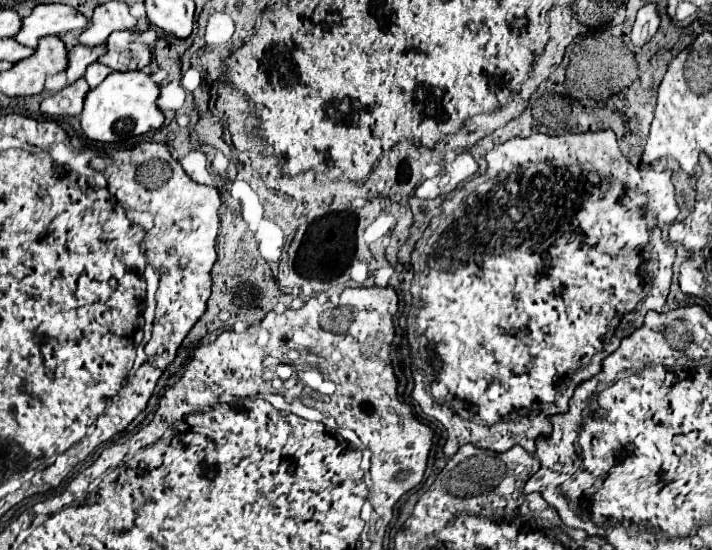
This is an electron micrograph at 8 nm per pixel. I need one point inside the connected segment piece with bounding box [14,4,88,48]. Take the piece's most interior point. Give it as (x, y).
(45, 19)

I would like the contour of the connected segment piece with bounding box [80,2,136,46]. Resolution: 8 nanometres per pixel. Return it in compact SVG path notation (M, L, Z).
M108 2L94 10L90 26L80 34L80 44L98 46L108 40L116 30L134 30L136 18L130 16L128 6L120 2Z

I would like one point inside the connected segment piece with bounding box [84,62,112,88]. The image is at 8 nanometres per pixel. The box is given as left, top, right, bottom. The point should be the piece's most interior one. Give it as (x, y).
(97, 72)

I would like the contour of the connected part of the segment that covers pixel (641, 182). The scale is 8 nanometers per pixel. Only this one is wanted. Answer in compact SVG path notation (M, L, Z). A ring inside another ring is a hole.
M612 130L584 132L584 134L562 134L562 136L546 136L546 134L536 132L528 138L518 138L518 140L514 138L514 140L508 140L504 144L488 150L486 152L486 162L488 162L488 168L486 168L484 174L466 180L462 184L462 188L458 188L454 192L452 198L442 202L442 214L430 220L430 224L424 232L424 238L420 238L416 242L416 246L412 250L412 258L410 258L410 266L414 270L414 284L420 290L420 300L418 300L418 308L412 308L412 312L408 314L408 324L412 322L412 328L416 328L416 334L420 338L424 338L422 348L426 348L432 354L432 358L436 358L440 362L440 366L434 374L434 380L430 382L430 392L426 390L420 372L414 370L414 374L412 374L414 376L414 390L412 390L410 398L422 408L422 412L428 418L438 420L446 428L446 434L448 434L446 444L444 444L444 456L446 458L452 458L452 454L462 444L468 444L468 442L476 444L476 448L488 448L488 450L496 450L496 452L506 452L512 446L520 444L530 454L534 454L536 440L540 436L548 436L548 432L552 430L546 416L568 412L568 400L572 398L576 386L582 384L584 380L592 378L594 374L598 374L602 370L602 360L616 350L616 348L604 348L612 340L612 336L616 340L620 340L620 338L624 338L622 328L632 328L634 324L640 324L640 322L636 322L636 320L640 320L640 318L636 318L636 312L644 314L646 310L662 308L662 304L666 302L668 290L670 290L672 262L676 258L676 250L662 242L662 226L676 220L676 216L680 212L678 204L676 204L676 198L674 198L674 186L670 182L672 170L656 172L648 166L630 164L628 158L620 152L618 142L616 142L616 134ZM572 376L576 378L574 384L568 384L568 388L564 388L564 392L560 392L560 400L554 402L554 396L560 390L560 384L564 384ZM442 398L444 398L444 402L462 400L464 406L448 404L454 410L452 412L450 408L438 406L438 404L442 404ZM512 410L524 410L524 412L536 412L536 414L528 414L522 420L494 424L498 418L510 414Z

